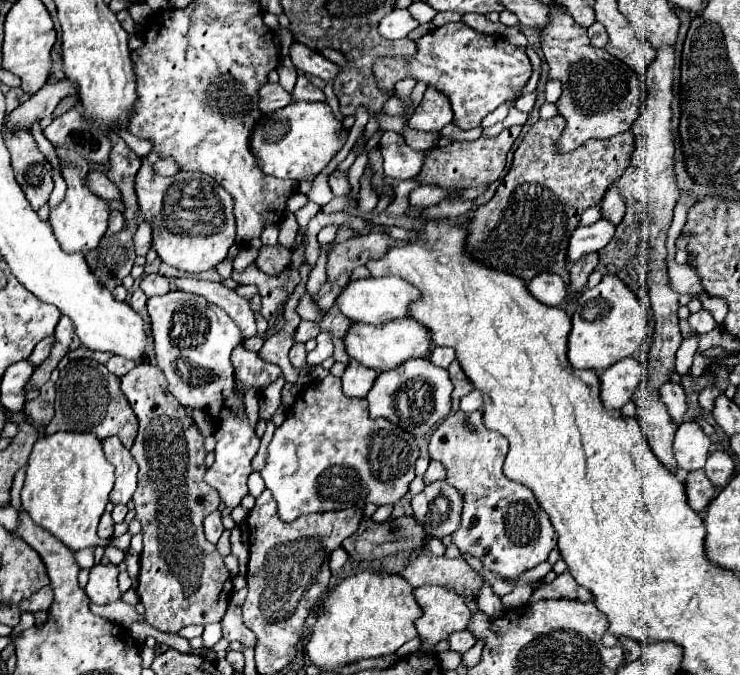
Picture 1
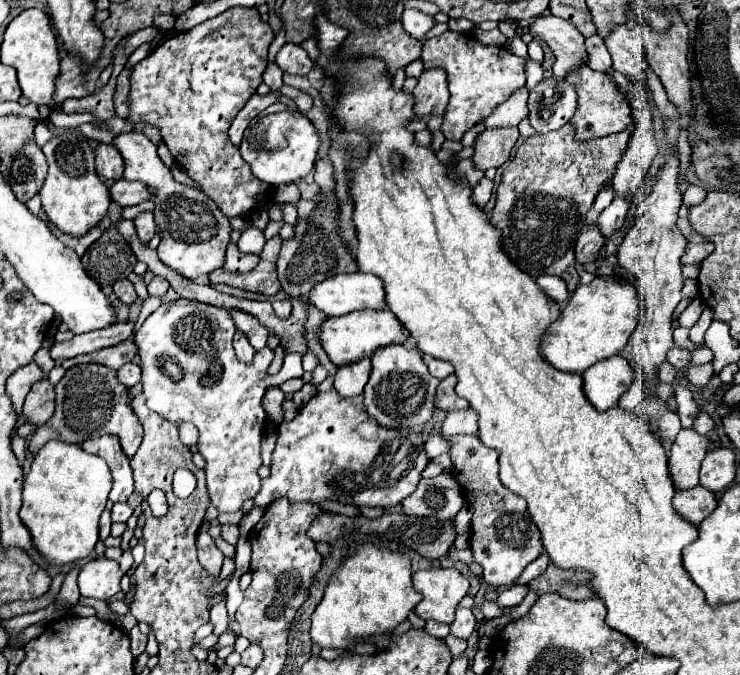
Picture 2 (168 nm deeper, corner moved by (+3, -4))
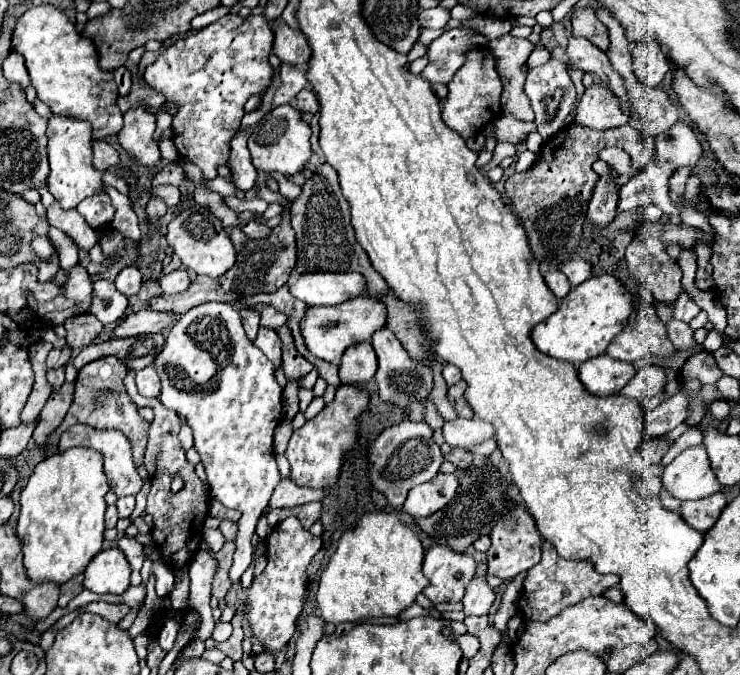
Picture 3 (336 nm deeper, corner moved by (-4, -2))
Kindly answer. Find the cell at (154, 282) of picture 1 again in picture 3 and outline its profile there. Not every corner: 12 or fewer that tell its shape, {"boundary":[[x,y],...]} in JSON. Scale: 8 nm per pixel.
{"boundary":[[181,268],[163,276],[165,294],[183,292],[191,282]]}

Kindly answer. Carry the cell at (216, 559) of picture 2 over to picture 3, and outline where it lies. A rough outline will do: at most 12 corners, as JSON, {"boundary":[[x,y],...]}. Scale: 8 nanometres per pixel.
{"boundary":[[199,550],[189,564],[191,602],[201,612],[199,638],[215,628],[209,598],[219,568],[213,550]]}

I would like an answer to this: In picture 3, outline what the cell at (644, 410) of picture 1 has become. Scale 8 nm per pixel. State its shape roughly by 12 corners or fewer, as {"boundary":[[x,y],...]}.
{"boundary":[[655,302],[657,318],[667,326],[673,304]]}

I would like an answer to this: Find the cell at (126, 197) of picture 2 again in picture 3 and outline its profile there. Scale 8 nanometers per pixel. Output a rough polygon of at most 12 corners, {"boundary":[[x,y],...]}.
{"boundary":[[151,186],[147,192],[175,206],[181,194],[175,186]]}

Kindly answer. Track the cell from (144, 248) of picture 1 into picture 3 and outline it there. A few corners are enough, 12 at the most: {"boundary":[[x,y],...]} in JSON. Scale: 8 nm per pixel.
{"boundary":[[151,198],[147,202],[147,220],[155,224],[167,206],[163,200]]}

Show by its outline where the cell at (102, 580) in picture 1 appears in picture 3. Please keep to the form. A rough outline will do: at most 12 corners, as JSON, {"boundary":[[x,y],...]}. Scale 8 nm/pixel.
{"boundary":[[119,548],[99,552],[85,568],[85,588],[123,594],[129,562]]}

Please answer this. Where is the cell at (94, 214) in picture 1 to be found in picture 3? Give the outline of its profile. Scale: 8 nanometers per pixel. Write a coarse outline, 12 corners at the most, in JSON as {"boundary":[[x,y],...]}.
{"boundary":[[51,116],[49,192],[63,210],[103,192],[91,124]]}

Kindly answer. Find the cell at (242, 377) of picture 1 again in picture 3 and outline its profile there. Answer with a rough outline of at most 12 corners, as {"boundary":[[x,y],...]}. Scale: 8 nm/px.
{"boundary":[[241,310],[243,328],[253,342],[259,328],[259,312]]}

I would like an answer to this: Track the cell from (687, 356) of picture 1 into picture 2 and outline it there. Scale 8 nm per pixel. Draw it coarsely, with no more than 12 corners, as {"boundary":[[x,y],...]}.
{"boundary":[[676,386],[682,428],[692,428],[700,406],[686,386]]}

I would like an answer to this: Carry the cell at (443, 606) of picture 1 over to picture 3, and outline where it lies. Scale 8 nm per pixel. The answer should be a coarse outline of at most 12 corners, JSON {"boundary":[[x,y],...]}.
{"boundary":[[435,544],[425,554],[423,594],[461,602],[475,560]]}

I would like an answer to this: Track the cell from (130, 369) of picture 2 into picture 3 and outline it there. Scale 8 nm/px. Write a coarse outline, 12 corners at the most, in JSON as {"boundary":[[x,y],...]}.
{"boundary":[[153,366],[135,372],[143,396],[159,396],[159,376]]}

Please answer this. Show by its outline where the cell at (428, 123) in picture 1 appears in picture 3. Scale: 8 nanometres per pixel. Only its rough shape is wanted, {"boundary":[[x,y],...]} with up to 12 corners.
{"boundary":[[469,28],[445,30],[427,48],[421,78],[449,84],[465,52],[487,46]]}

